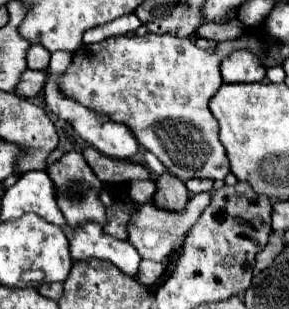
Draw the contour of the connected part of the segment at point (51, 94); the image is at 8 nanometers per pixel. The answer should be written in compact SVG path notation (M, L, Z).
M59 51L59 53L51 55L51 65L48 67L51 75L46 81L48 83L44 86L44 98L47 107L49 107L59 119L71 123L71 127L75 129L75 133L77 133L79 137L83 137L89 145L93 145L97 151L101 151L101 153L105 153L107 157L113 157L113 159L129 159L131 155L137 153L139 143L135 141L135 137L131 135L131 131L129 131L125 125L119 125L119 123L113 123L113 121L107 121L107 123L105 123L105 121L99 119L91 109L83 107L76 101L73 101L73 99L61 95L57 87L57 77L65 71L65 67L67 67L69 61L71 61L71 57L73 57L73 55L71 55L71 53L65 53L65 51Z

